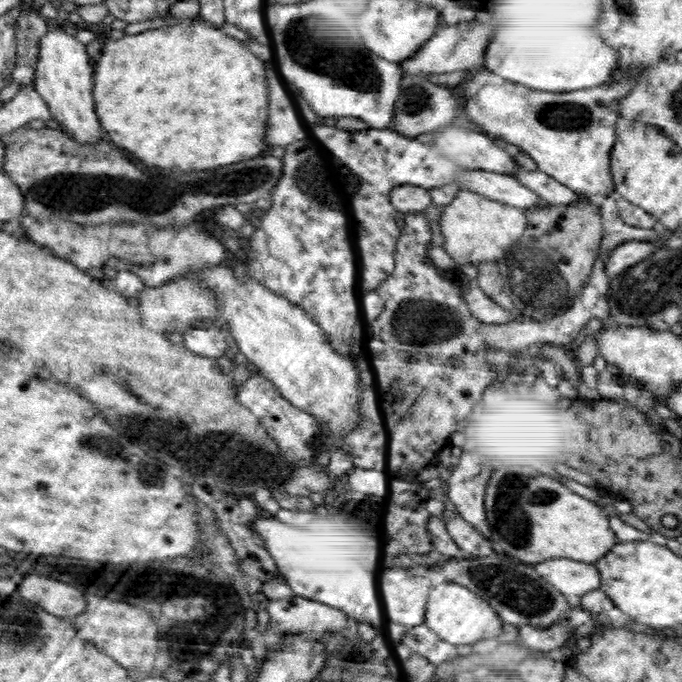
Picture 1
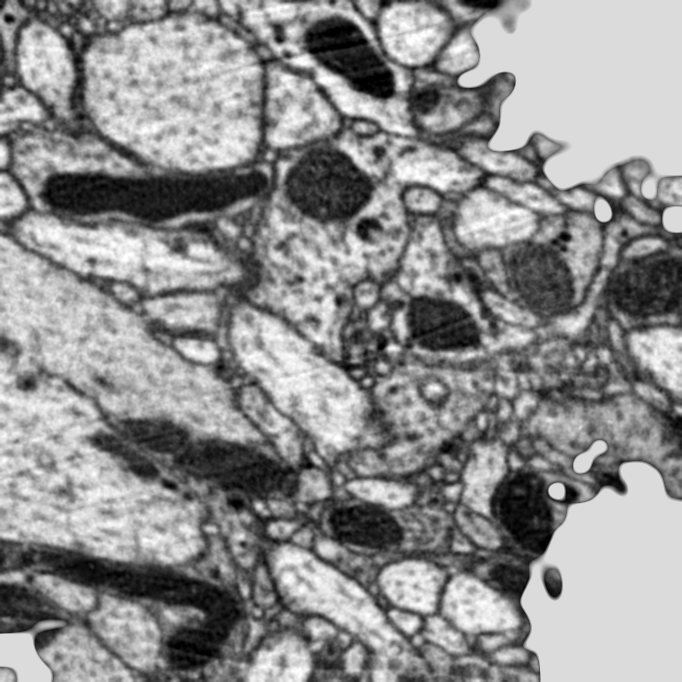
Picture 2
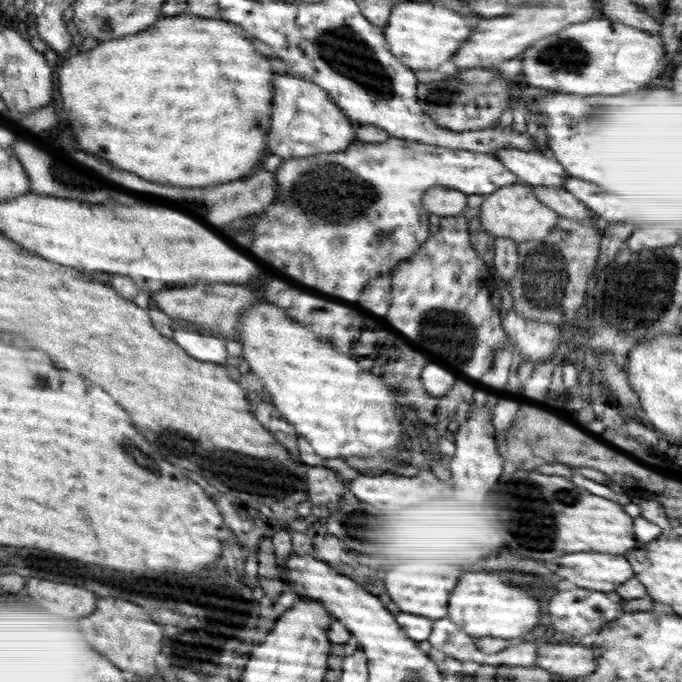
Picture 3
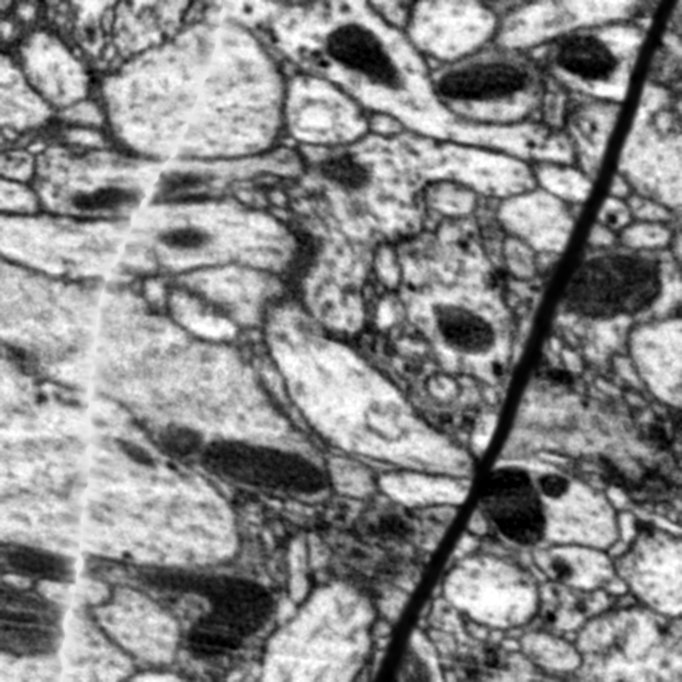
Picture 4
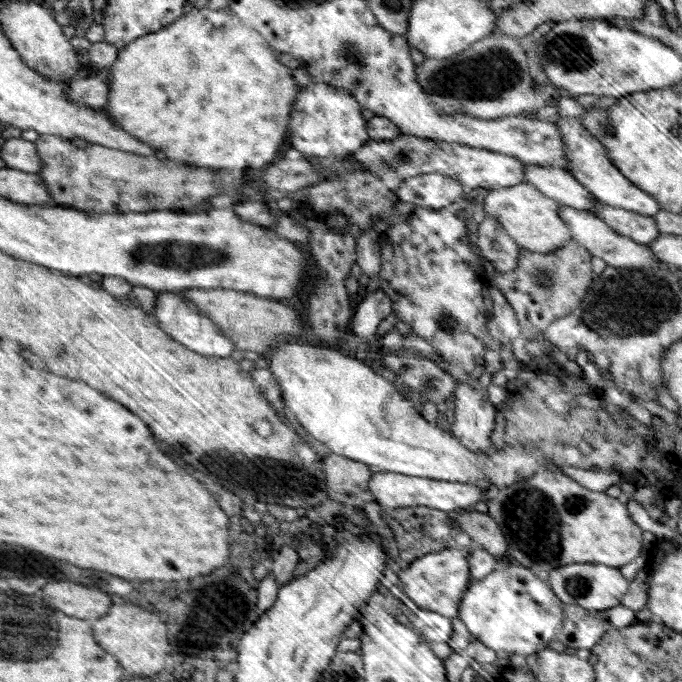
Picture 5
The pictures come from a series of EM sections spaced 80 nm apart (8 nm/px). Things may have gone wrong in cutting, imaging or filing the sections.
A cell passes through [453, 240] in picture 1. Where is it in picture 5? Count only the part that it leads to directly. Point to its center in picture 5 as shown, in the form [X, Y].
[532, 219]

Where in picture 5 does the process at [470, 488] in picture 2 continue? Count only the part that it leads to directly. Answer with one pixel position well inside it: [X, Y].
[475, 415]

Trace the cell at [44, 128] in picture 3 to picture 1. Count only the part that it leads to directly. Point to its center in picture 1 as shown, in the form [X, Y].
[29, 105]

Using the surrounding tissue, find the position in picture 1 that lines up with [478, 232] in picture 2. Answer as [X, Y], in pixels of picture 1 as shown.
[472, 234]

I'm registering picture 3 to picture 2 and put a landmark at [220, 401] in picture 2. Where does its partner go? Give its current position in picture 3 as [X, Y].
[224, 403]

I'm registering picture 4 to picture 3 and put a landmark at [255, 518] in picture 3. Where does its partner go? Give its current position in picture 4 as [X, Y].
[264, 509]

